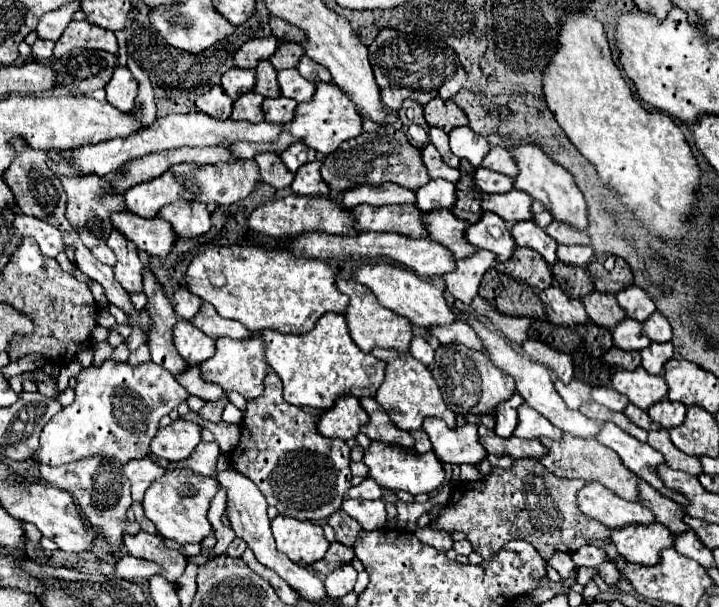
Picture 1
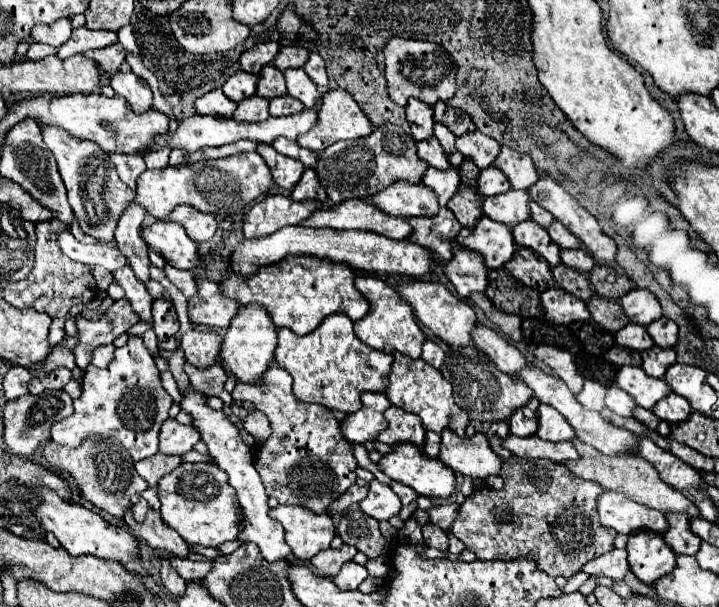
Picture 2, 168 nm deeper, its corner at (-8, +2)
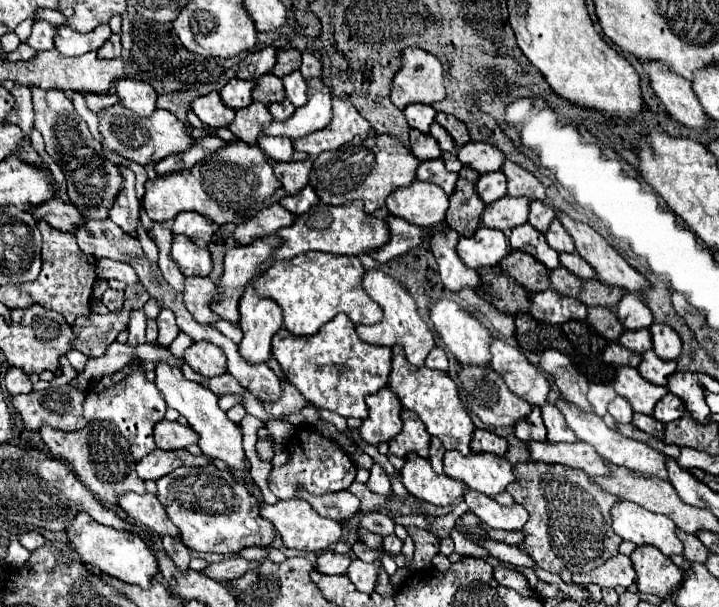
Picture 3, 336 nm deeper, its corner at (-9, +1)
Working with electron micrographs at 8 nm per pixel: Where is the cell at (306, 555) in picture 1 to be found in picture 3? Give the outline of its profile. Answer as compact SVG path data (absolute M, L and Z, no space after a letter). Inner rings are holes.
M294 498L290 502L278 500L274 506L264 504L260 510L260 516L274 524L274 528L278 530L286 548L294 548L294 550L306 552L306 554L318 554L318 552L326 550L332 544L336 544L342 536L342 526L336 520L316 514L316 510L312 510L312 506L302 498Z

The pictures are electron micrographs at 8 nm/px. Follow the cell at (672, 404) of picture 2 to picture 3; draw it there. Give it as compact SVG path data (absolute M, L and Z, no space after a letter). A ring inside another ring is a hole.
M666 394L654 408L654 418L658 418L660 422L668 424L668 422L674 422L678 418L682 418L686 414L686 408L684 408L684 402L678 400L674 394Z

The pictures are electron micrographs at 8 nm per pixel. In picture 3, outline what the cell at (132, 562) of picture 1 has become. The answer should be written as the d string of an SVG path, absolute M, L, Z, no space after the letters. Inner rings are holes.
M228 558L222 560L218 564L210 564L202 570L202 574L206 574L208 578L216 580L216 582L228 582L232 578L242 576L246 570L252 570L252 562L242 560L242 558Z

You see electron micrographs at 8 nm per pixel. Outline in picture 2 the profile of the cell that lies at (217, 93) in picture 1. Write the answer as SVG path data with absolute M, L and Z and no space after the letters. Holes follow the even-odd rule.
M213 89L213 91L209 91L207 95L203 95L195 101L195 111L201 113L201 115L231 117L235 109L237 109L237 103L227 99L221 89Z

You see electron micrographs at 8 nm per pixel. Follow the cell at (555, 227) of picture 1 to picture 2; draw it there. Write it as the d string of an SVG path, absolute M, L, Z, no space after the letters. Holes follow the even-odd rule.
M553 221L549 227L547 227L547 233L551 235L551 239L561 247L561 249L579 249L581 247L581 241L567 231L565 225L561 225L559 221Z

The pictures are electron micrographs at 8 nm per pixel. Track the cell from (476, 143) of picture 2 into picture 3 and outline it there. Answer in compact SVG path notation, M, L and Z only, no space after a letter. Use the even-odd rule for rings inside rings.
M468 142L460 148L458 160L474 168L478 174L486 174L486 172L500 170L504 162L504 154L496 146L486 142Z

